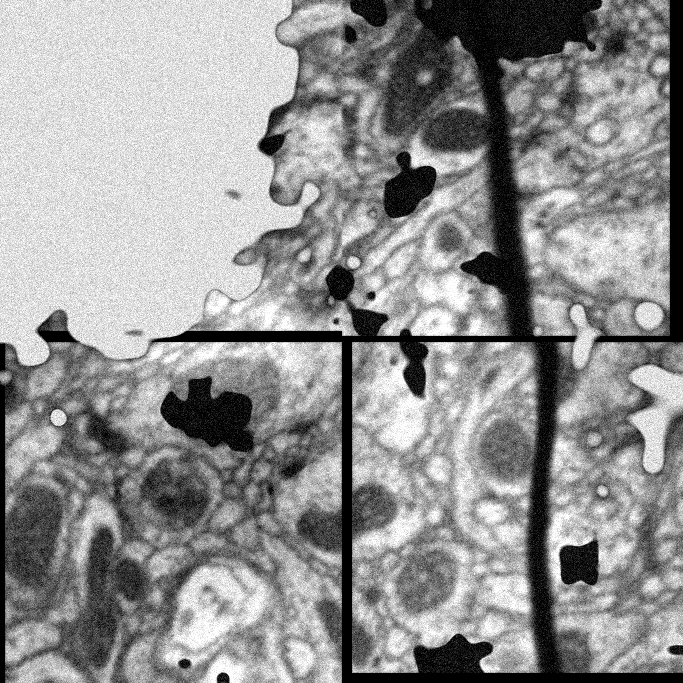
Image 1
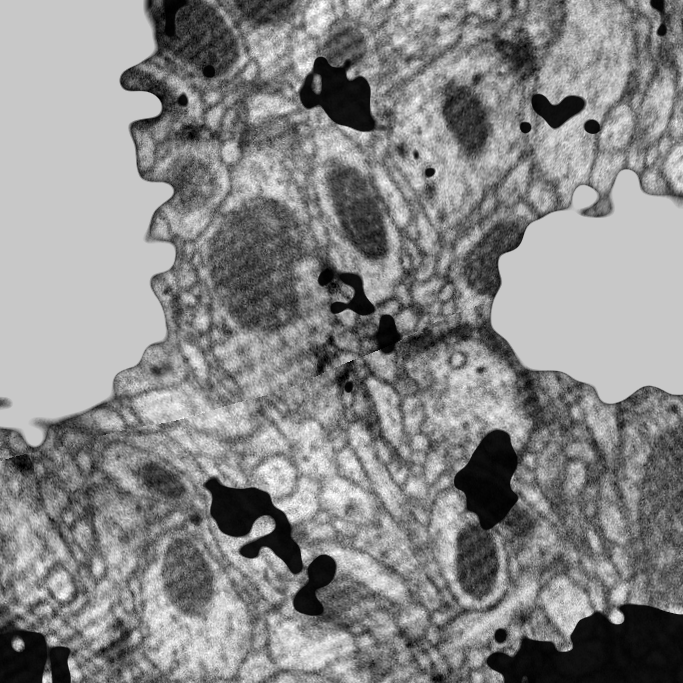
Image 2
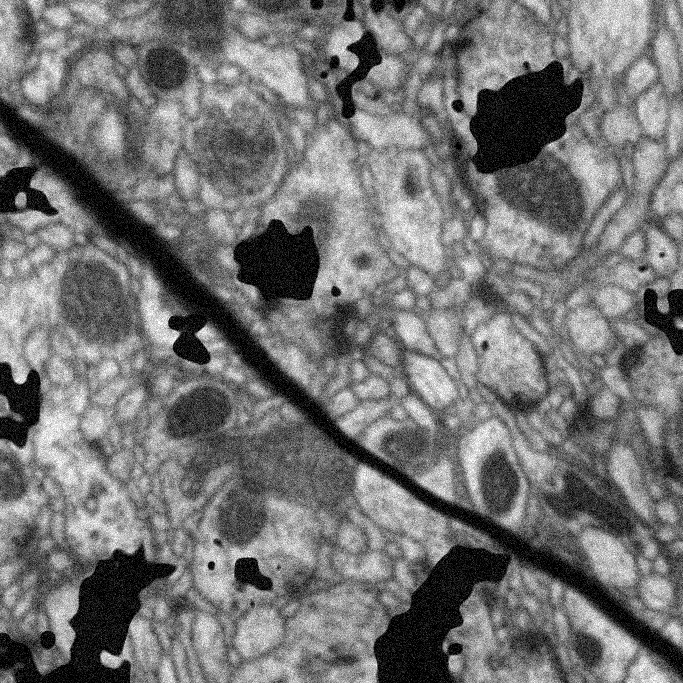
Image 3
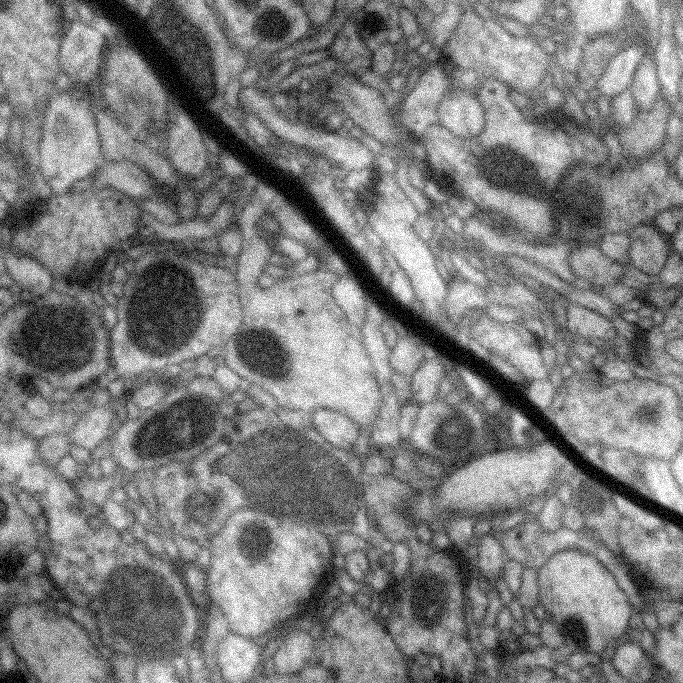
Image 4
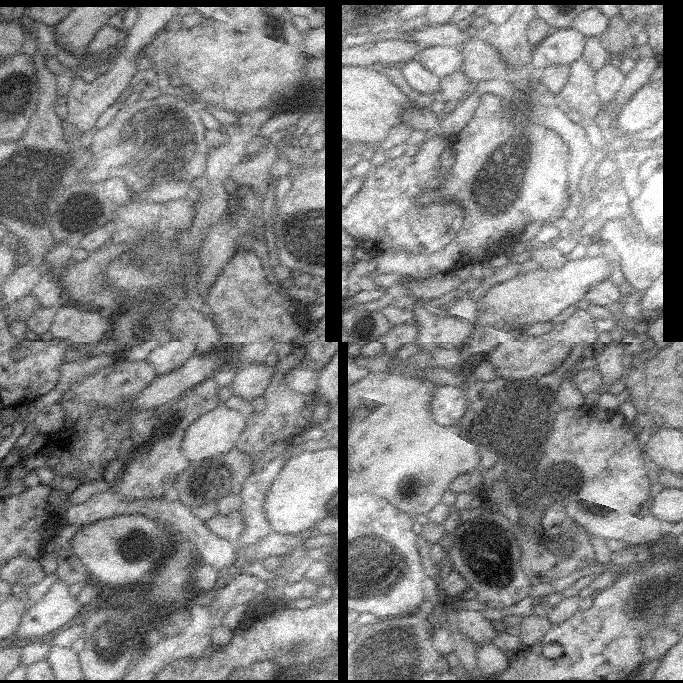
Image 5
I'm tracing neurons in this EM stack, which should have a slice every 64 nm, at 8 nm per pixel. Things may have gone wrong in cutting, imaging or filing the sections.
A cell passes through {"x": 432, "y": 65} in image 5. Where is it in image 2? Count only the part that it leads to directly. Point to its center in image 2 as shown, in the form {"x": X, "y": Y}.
{"x": 605, "y": 180}

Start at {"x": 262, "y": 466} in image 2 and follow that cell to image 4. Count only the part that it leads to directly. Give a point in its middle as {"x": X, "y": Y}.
{"x": 337, "y": 428}

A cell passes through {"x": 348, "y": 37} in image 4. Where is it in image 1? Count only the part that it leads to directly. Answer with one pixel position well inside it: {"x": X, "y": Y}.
{"x": 45, "y": 379}

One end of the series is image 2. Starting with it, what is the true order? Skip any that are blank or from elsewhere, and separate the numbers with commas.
2, 1, 3, 5, 4

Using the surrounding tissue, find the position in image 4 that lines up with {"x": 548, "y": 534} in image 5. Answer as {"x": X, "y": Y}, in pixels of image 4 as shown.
{"x": 204, "y": 486}

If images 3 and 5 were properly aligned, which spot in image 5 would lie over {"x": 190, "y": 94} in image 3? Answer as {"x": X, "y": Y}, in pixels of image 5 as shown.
{"x": 104, "y": 187}

